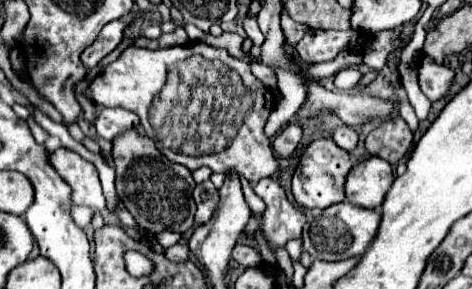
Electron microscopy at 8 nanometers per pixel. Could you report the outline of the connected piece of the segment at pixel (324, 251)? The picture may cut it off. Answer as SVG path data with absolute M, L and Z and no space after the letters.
M338 202L330 208L322 210L318 216L314 216L312 222L304 226L302 232L302 248L316 260L346 260L354 256L362 256L370 242L376 236L376 230L380 226L380 214L376 210L368 210L362 206L354 206L350 202Z

